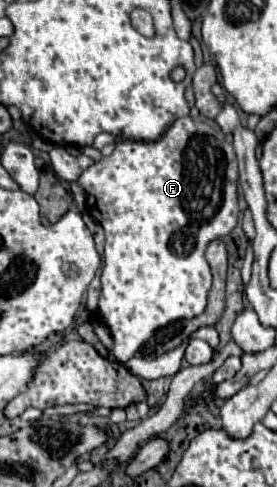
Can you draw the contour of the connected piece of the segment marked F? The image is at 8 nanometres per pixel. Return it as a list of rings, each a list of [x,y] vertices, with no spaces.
[[[184,116],[156,142],[116,142],[116,150],[88,166],[80,174],[78,184],[86,190],[88,212],[106,232],[104,270],[100,276],[102,292],[94,314],[108,326],[114,338],[112,356],[124,364],[154,330],[176,320],[194,318],[206,310],[212,274],[204,250],[220,234],[230,234],[238,222],[236,154],[214,120]]]

